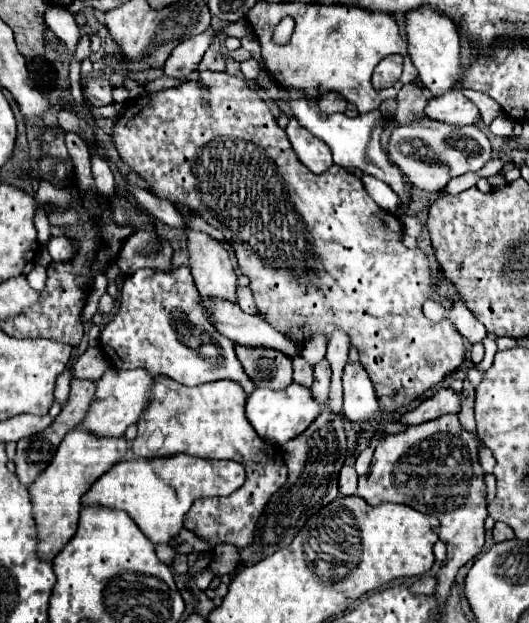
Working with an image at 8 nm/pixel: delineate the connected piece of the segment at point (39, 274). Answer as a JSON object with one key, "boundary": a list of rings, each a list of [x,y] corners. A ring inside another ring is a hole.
{"boundary":[[[36,264],[34,270],[32,270],[26,278],[28,278],[28,284],[30,284],[34,290],[42,290],[42,286],[46,284],[46,268],[42,268],[40,264]]]}

